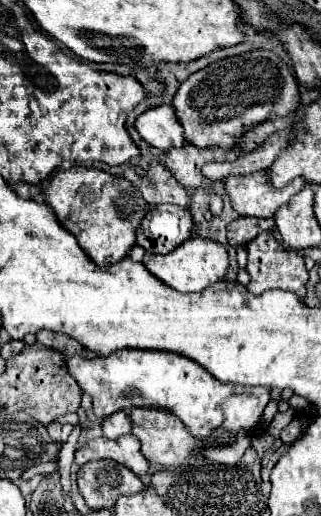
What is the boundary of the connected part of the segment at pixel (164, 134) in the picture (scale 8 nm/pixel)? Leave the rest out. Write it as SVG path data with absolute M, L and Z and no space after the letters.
M161 104L139 114L133 126L147 144L153 144L159 150L169 150L173 146L185 144L181 124L173 114L171 104Z

